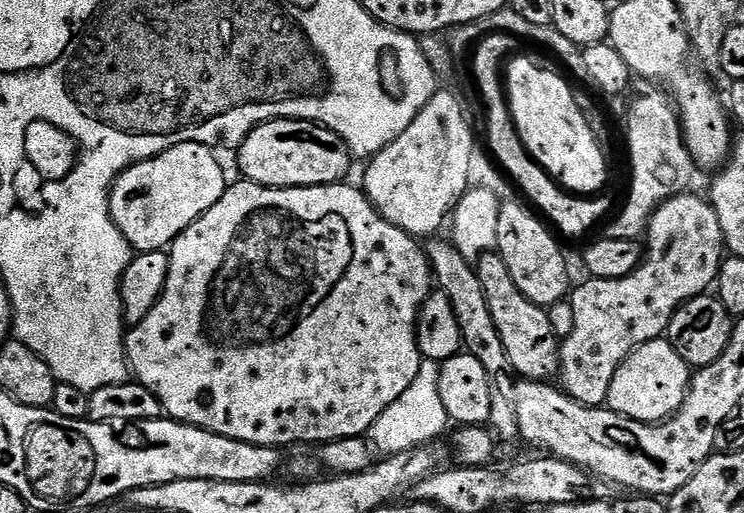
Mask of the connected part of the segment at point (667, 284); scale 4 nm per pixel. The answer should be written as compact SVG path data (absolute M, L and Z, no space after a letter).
M681 194L672 196L665 200L655 214L652 215L652 221L648 223L646 233L646 259L641 263L639 268L623 276L617 280L597 280L595 278L585 279L585 284L580 284L571 289L570 299L572 309L574 310L574 330L570 330L570 334L560 340L560 371L558 373L558 384L565 394L570 398L574 398L578 402L582 402L591 408L599 408L607 401L610 394L610 382L614 382L614 374L618 370L618 366L622 366L622 362L627 358L639 344L645 344L651 340L661 339L667 333L670 322L674 318L674 314L679 310L681 304L685 304L688 300L693 300L695 296L703 296L716 283L716 275L720 273L720 261L725 259L726 249L724 246L724 235L722 234L722 226L718 226L718 214L714 214L711 203L707 199L704 200L700 196L692 196L693 194Z

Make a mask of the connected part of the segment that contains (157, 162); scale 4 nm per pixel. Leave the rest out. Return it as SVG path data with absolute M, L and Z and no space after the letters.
M179 144L162 154L131 164L112 184L108 205L118 230L136 252L167 249L218 198L226 187L224 172L207 144Z

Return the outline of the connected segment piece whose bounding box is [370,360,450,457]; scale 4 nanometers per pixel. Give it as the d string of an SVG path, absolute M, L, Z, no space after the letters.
M424 360L418 370L418 378L410 382L410 390L398 398L398 402L390 402L382 414L374 422L370 433L370 444L377 453L385 457L395 456L396 453L410 448L422 448L433 443L435 436L440 436L450 428L446 414L446 406L442 406L440 393L440 364L435 360Z

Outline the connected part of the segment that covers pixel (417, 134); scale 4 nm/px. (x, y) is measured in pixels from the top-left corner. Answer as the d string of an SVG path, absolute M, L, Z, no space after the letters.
M442 90L433 91L432 96L426 102L426 106L422 106L422 110L414 118L414 122L410 122L410 126L406 126L406 130L402 134L398 134L398 138L394 138L394 142L390 142L383 148L381 152L376 153L367 161L368 169L364 172L364 184L362 183L362 191L368 200L374 205L380 216L386 218L394 226L398 226L404 232L417 238L432 238L437 235L436 232L440 227L445 227L446 221L456 210L456 203L465 196L470 190L468 184L468 175L472 172L472 151L476 148L476 140L472 137L472 124L468 121L468 116L464 113L464 108L460 105L460 100L452 92L442 92Z

